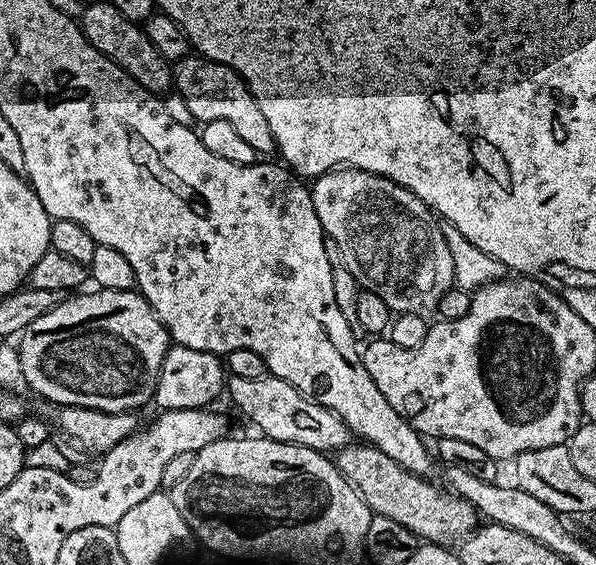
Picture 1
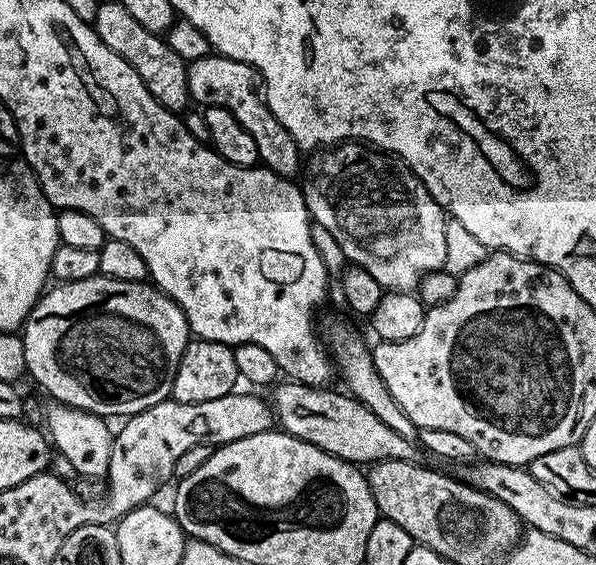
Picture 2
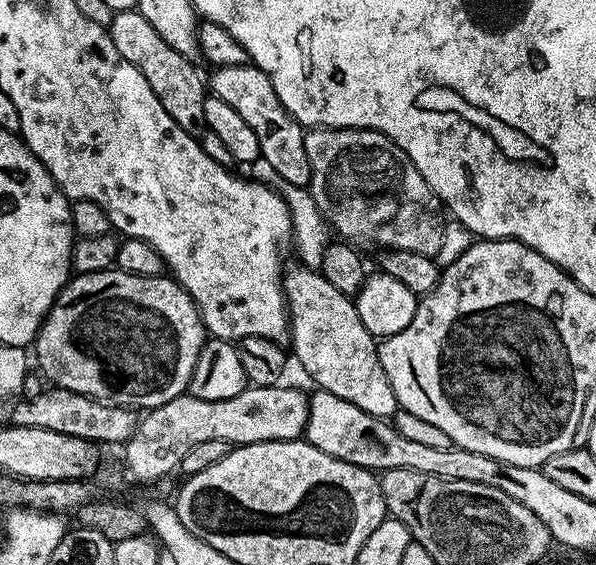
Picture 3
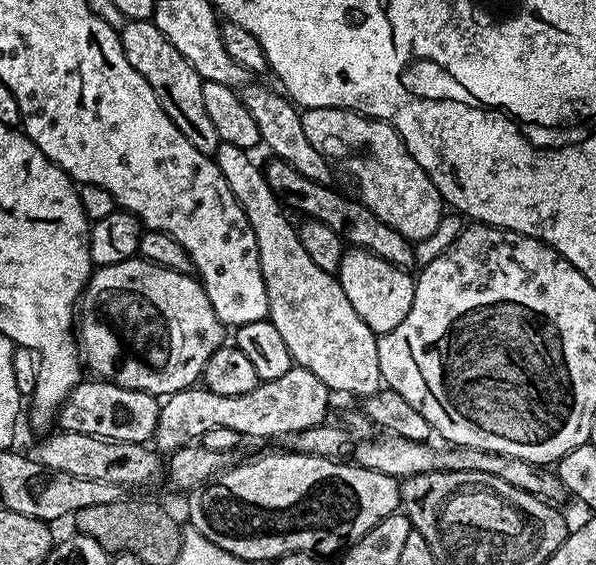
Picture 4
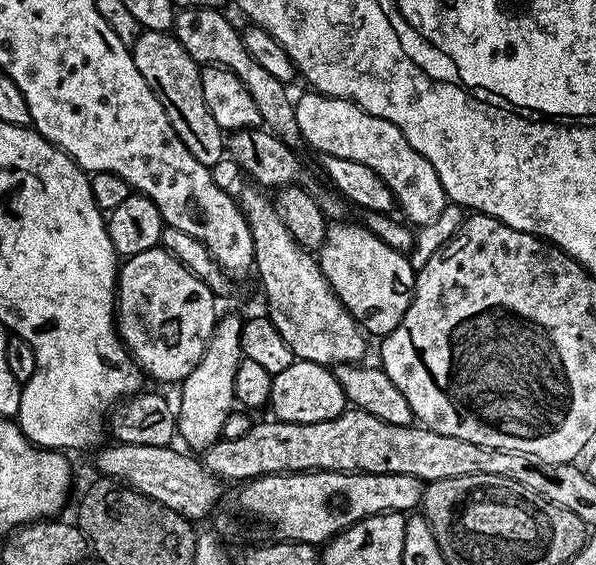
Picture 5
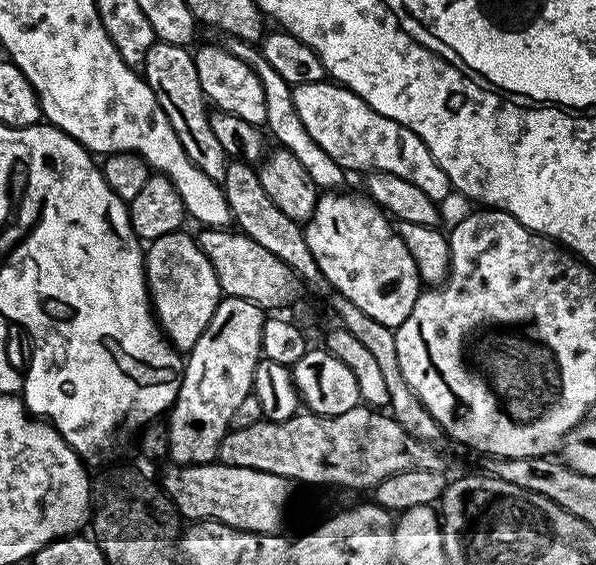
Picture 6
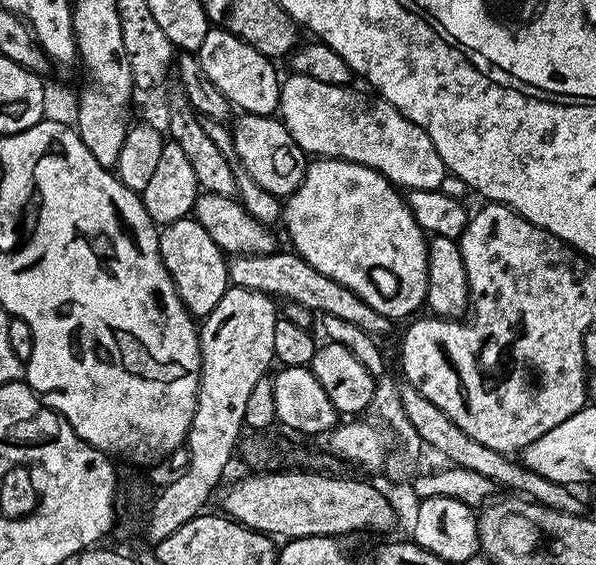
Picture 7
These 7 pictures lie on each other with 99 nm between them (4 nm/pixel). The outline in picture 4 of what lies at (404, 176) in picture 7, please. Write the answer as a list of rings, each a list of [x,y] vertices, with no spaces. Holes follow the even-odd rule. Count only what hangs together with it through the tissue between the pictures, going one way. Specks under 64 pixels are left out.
[[[306,108],[300,112],[302,130],[306,130],[306,138],[310,138],[310,146],[327,156],[329,161],[344,160],[344,168],[352,175],[352,180],[360,184],[358,198],[372,208],[386,226],[394,226],[398,234],[402,234],[413,242],[422,238],[430,238],[434,230],[438,230],[438,222],[446,214],[446,201],[434,186],[432,179],[414,162],[410,150],[402,142],[402,138],[396,133],[396,129],[384,120],[374,120],[371,116],[361,116],[358,112],[352,112],[348,108]]]

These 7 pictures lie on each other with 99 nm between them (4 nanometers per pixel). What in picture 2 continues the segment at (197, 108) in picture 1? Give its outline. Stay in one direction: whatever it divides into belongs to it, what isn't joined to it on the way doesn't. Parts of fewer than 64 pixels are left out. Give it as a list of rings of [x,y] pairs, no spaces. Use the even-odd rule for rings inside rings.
[[[210,54],[206,58],[198,58],[188,64],[188,94],[204,108],[225,108],[242,122],[242,126],[254,138],[258,145],[260,164],[277,172],[279,176],[295,177],[295,172],[302,168],[300,156],[302,149],[290,138],[290,130],[274,118],[264,99],[260,73],[254,66],[246,62],[238,62],[234,58],[226,58],[219,54]]]

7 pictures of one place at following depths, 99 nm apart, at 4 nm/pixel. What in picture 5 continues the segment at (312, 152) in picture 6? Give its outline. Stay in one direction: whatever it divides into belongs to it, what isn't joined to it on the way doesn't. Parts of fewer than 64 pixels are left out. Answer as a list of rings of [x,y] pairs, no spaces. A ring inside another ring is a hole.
[[[181,8],[176,13],[174,35],[178,42],[201,66],[229,68],[236,77],[250,90],[254,104],[258,107],[261,123],[281,141],[291,147],[297,147],[302,140],[298,130],[295,103],[290,98],[287,85],[284,85],[269,73],[254,58],[250,58],[250,50],[246,50],[241,29],[235,28],[224,17],[219,8]]]

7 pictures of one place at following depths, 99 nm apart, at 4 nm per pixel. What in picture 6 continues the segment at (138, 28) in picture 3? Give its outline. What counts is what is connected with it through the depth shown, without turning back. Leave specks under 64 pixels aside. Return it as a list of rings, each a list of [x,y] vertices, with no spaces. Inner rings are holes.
[[[157,42],[144,60],[142,72],[154,85],[156,101],[162,106],[166,118],[170,118],[170,126],[174,126],[174,134],[178,134],[178,142],[182,142],[182,150],[186,150],[189,158],[211,180],[219,181],[226,172],[224,166],[226,155],[221,142],[218,142],[214,136],[213,117],[208,114],[209,105],[198,82],[198,70],[193,53],[188,51],[189,49],[182,44]]]

